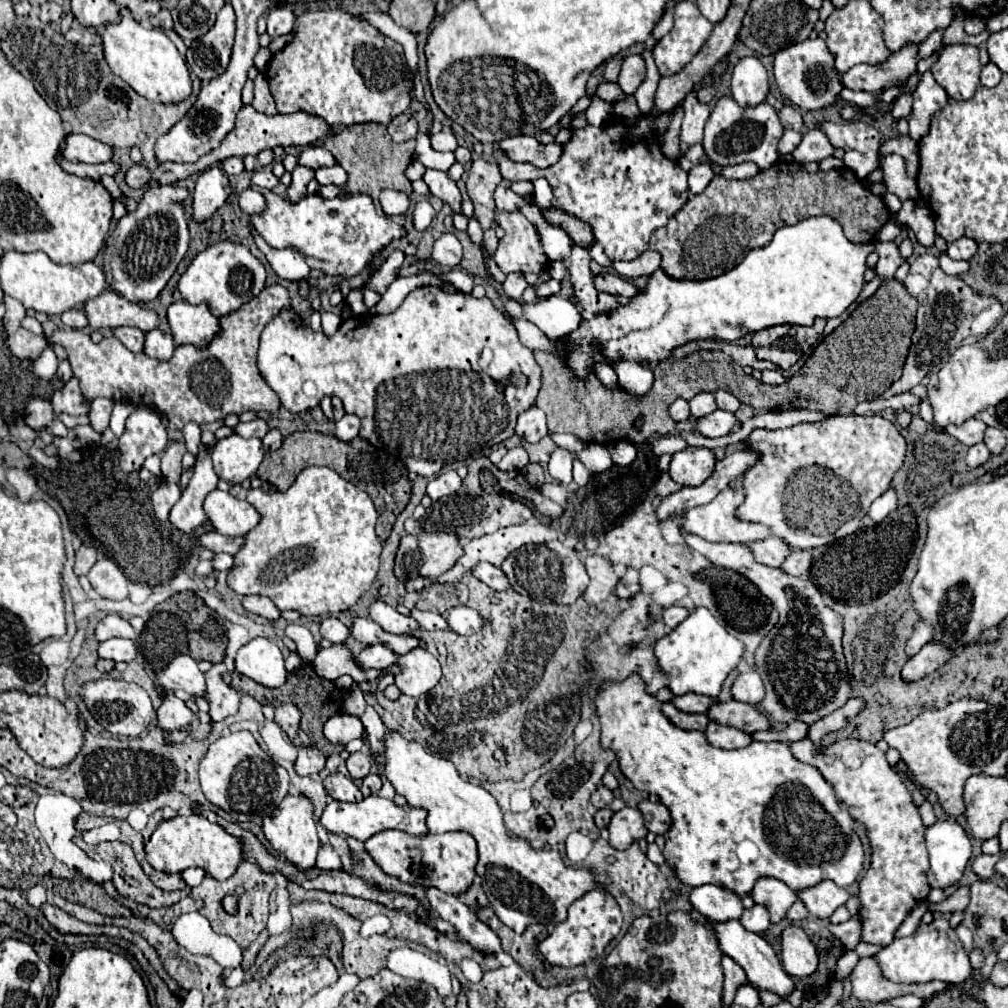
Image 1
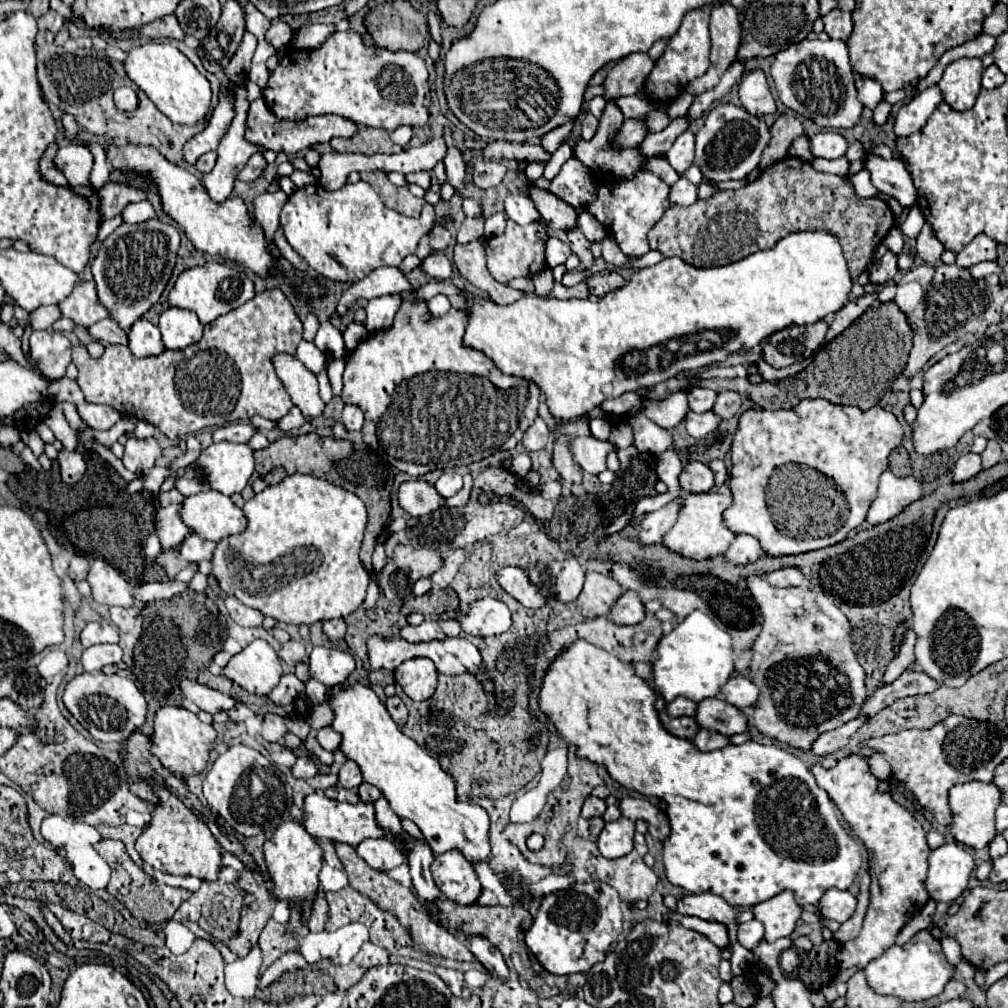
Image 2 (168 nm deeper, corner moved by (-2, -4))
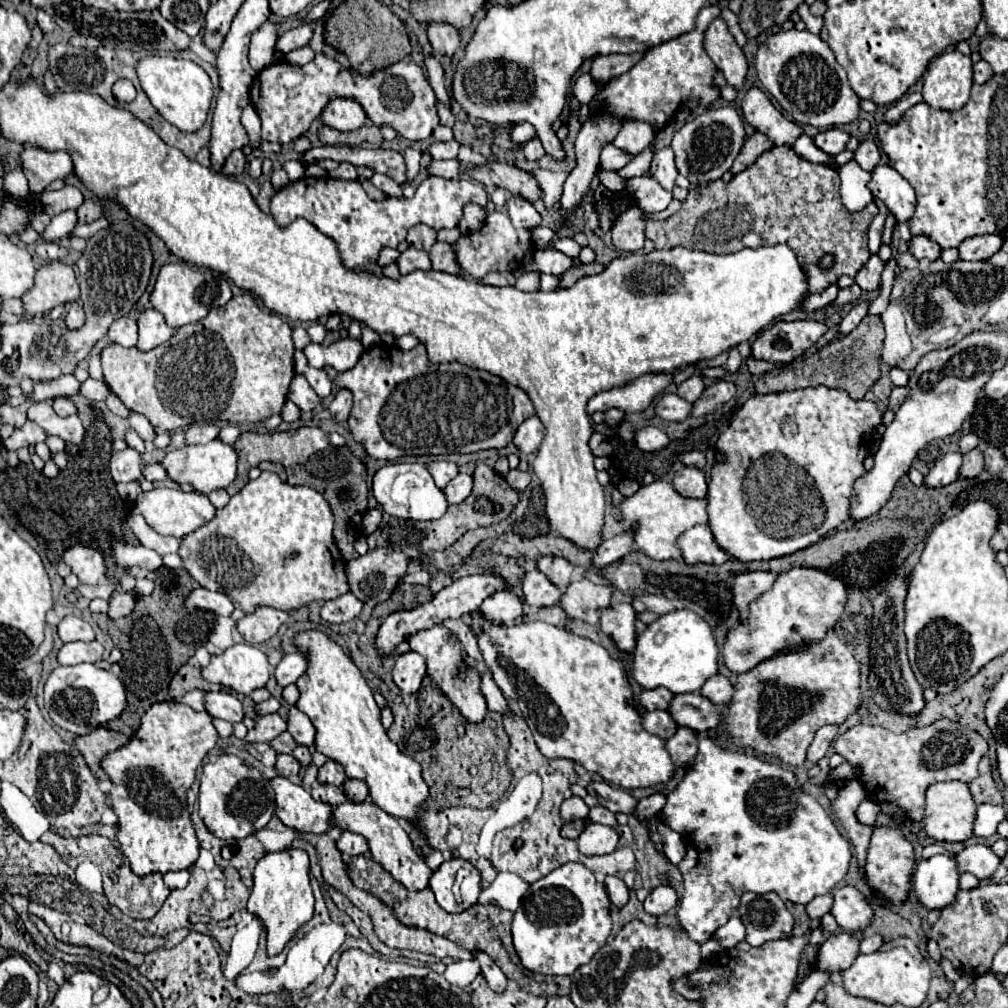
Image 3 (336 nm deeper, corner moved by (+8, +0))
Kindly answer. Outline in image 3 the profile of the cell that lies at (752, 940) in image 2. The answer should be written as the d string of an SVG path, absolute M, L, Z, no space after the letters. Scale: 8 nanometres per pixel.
M731 917L727 921L727 925L719 927L715 931L715 939L719 939L723 949L731 949L735 945L739 945L741 941L745 941L745 925L743 921L739 921L739 917Z

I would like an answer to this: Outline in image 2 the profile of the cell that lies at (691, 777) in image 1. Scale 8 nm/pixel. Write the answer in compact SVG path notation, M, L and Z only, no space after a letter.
M577 639L573 641L567 649L563 649L547 667L547 671L543 673L543 685L539 689L537 695L537 703L539 709L549 717L549 721L553 723L553 727L557 729L557 735L567 743L577 747L577 757L579 759L587 759L593 761L597 765L605 765L609 775L621 783L627 789L639 791L645 797L661 797L663 801L667 801L667 817L671 821L671 835L669 839L663 843L663 857L665 857L665 869L667 869L667 879L673 885L679 885L691 893L705 893L711 891L719 897L723 897L731 907L753 907L761 901L767 901L775 895L779 895L781 891L791 891L795 895L797 905L819 905L823 893L831 887L835 889L849 889L849 885L855 881L855 875L861 867L861 861L866 853L866 848L859 839L853 839L839 823L837 819L837 807L835 803L829 799L829 795L817 785L815 777L811 775L811 771L807 769L807 765L803 761L799 761L793 753L781 749L779 745L759 745L753 741L747 741L743 745L727 745L723 749L711 751L711 753L701 753L693 747L691 741L681 741L679 737L673 737L671 733L667 733L657 717L657 711L653 707L655 703L655 693L651 691L651 687L635 675L635 669L631 663L623 663L617 657L613 657L611 653L583 641Z

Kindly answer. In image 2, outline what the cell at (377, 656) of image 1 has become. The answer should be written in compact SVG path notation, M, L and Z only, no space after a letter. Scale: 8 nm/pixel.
M313 647L309 655L309 677L321 681L323 685L337 685L347 681L353 669L355 659L341 649Z

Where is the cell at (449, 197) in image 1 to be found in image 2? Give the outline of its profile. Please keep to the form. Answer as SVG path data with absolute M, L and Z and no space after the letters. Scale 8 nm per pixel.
M419 171L419 173L407 173L405 175L407 183L417 183L423 189L429 189L429 179L431 179L429 171Z

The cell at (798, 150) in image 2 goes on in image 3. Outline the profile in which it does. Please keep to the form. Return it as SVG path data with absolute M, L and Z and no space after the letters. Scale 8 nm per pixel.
M751 87L745 93L741 109L747 123L765 133L775 145L793 145L803 133L801 125L789 121L779 109L775 109L771 99L759 87Z

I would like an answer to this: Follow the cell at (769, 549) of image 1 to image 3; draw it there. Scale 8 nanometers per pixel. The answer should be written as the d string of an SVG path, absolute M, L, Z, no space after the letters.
M697 525L685 531L679 537L679 545L683 551L685 563L723 565L727 559L731 559L731 555L715 543L715 537L707 525Z

